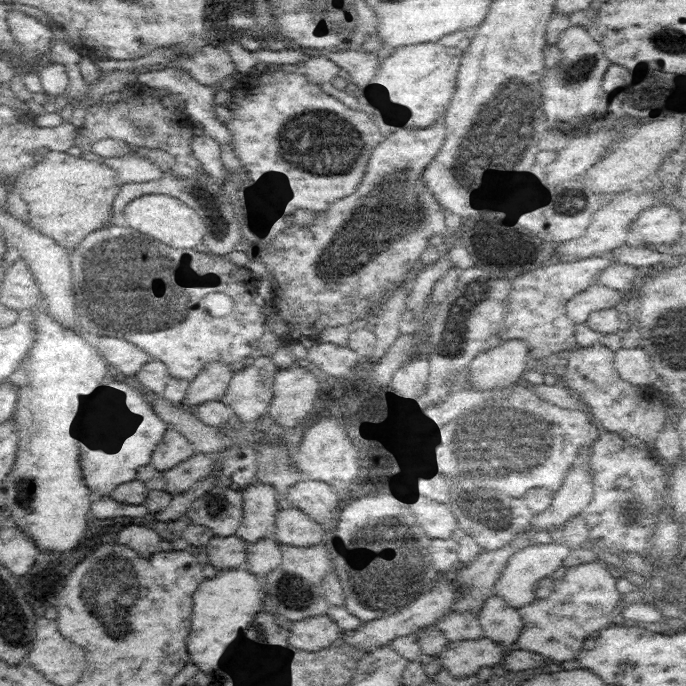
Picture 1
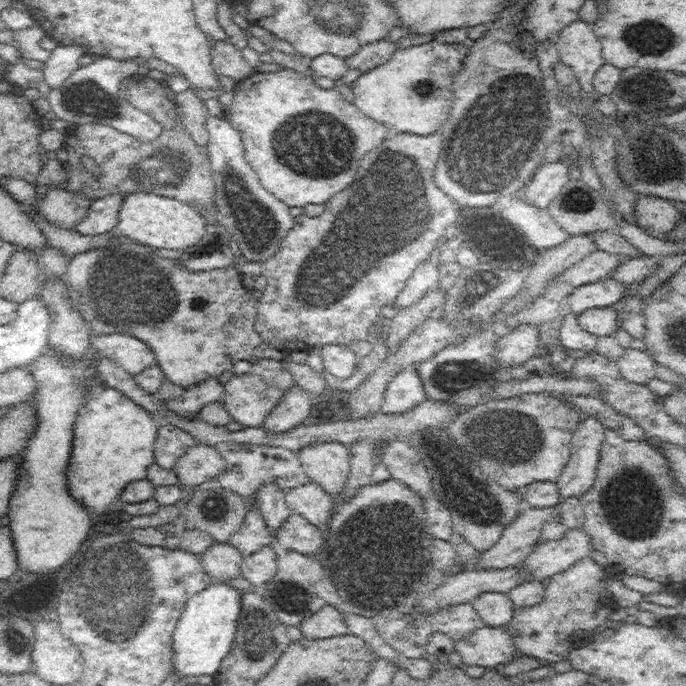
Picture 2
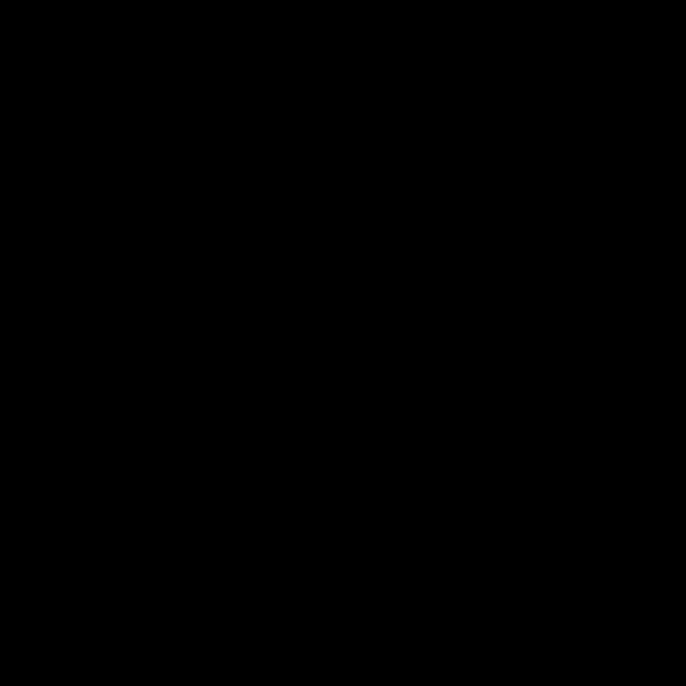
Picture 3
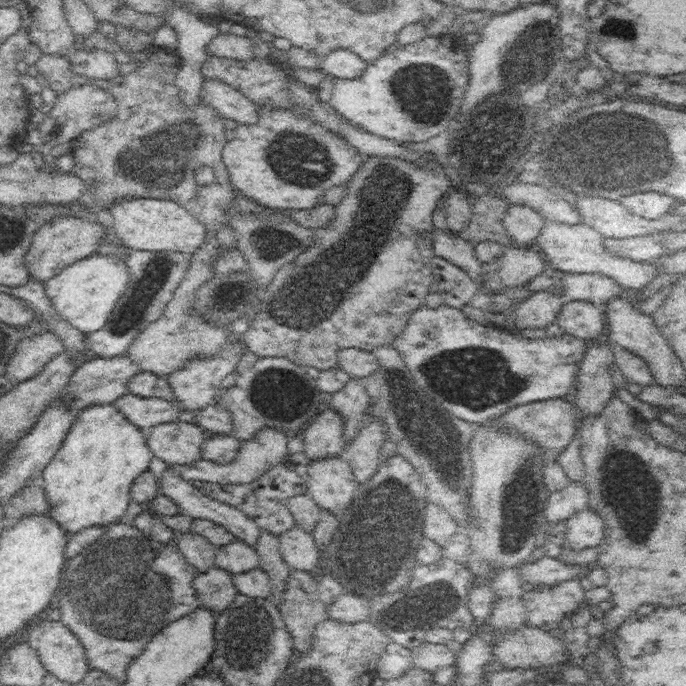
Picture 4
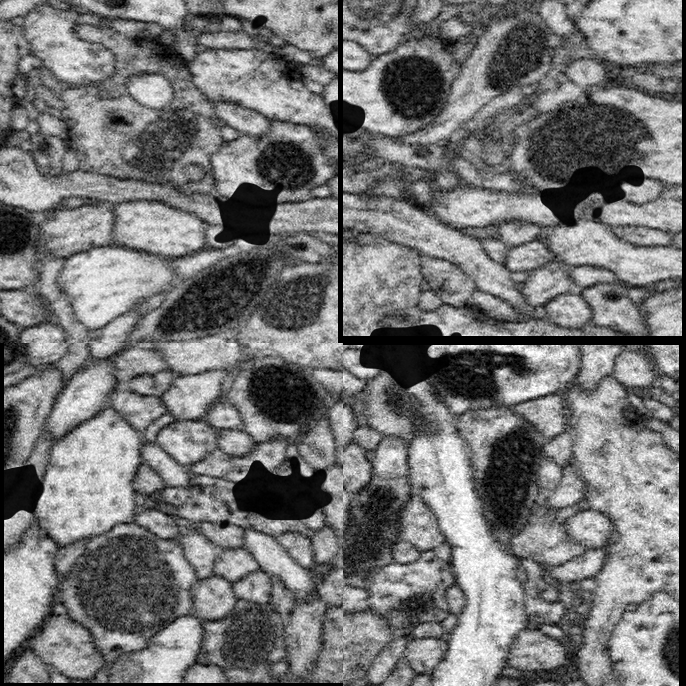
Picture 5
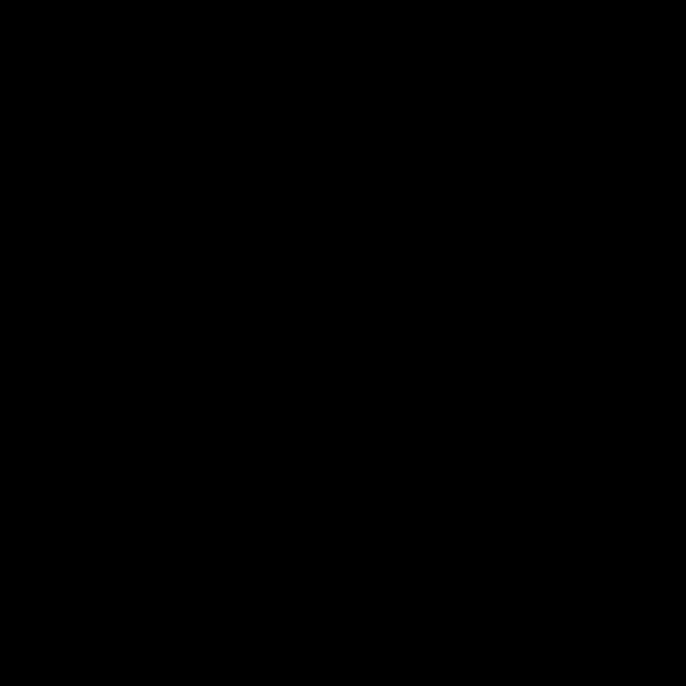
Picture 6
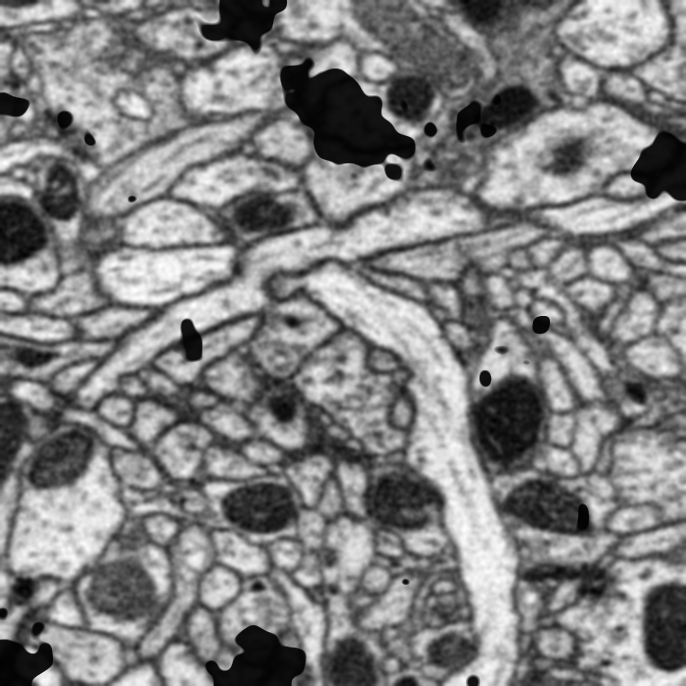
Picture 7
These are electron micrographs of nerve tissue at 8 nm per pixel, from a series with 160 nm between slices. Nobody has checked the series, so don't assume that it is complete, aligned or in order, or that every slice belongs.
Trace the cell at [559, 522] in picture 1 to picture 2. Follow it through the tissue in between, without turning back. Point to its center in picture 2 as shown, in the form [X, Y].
[577, 479]

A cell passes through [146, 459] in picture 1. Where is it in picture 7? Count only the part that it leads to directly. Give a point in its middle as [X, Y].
[70, 511]

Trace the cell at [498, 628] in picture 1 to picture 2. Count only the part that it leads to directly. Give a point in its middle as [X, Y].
[496, 609]

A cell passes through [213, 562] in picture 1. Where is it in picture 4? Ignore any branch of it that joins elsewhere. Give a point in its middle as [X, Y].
[216, 590]

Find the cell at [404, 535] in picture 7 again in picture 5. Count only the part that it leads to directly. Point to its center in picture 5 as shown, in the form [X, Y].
[418, 523]

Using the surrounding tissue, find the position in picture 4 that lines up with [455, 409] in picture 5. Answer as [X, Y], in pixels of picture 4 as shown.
[463, 407]

